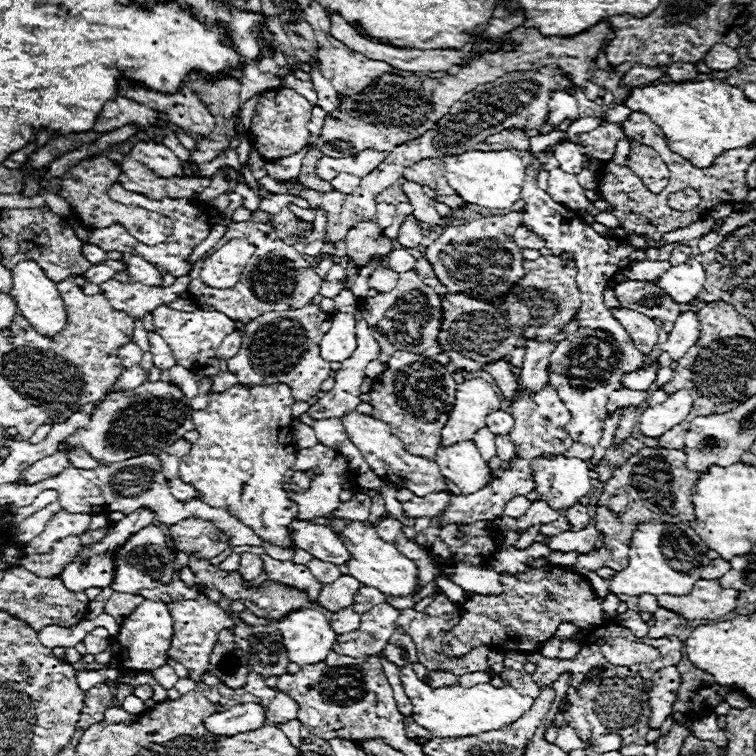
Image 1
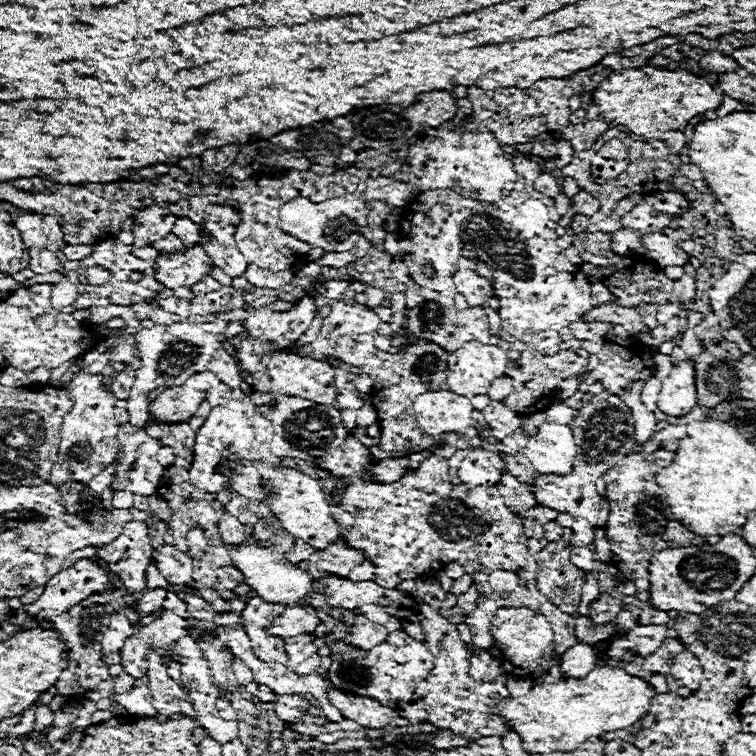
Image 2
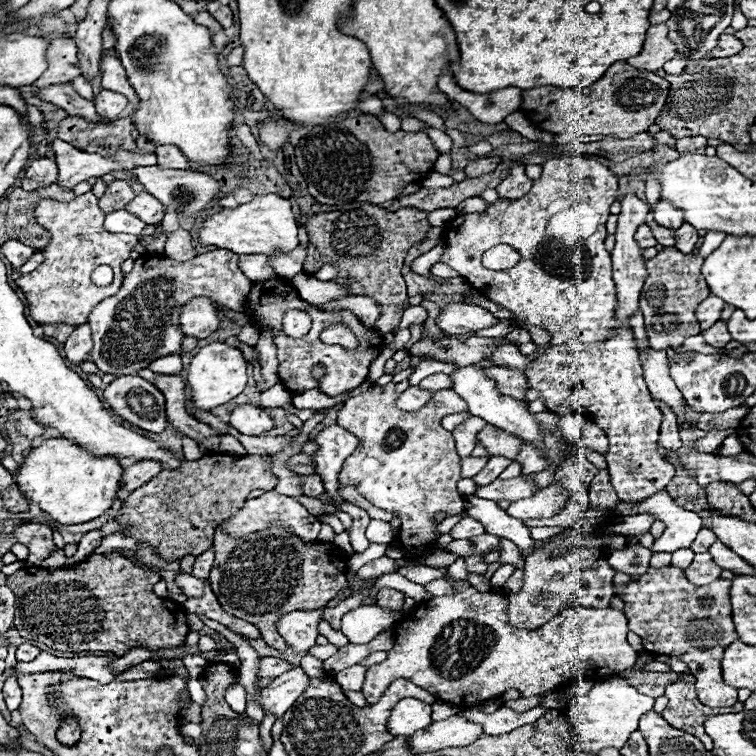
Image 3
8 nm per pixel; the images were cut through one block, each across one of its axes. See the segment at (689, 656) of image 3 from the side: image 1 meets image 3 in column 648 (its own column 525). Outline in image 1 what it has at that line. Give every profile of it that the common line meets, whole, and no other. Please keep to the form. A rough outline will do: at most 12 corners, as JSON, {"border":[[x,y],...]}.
{"border":[[558,566],[500,574],[442,638],[448,658],[534,652],[562,622],[602,624],[588,580]]}

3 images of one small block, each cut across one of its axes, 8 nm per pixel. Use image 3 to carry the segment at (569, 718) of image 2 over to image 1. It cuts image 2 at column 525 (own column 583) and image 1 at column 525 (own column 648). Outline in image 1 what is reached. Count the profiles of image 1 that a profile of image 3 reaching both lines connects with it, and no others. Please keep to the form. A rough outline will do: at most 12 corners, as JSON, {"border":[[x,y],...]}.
{"border":[[400,668],[412,720],[438,738],[516,722],[534,704],[508,686],[434,690]]}

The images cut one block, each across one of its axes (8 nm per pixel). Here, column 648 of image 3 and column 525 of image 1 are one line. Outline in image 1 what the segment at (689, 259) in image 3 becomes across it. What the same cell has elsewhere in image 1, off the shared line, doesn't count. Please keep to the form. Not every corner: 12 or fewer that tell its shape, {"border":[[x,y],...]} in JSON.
{"border":[[524,260],[488,302],[442,296],[442,352],[482,370],[552,340],[580,308],[576,264]]}

